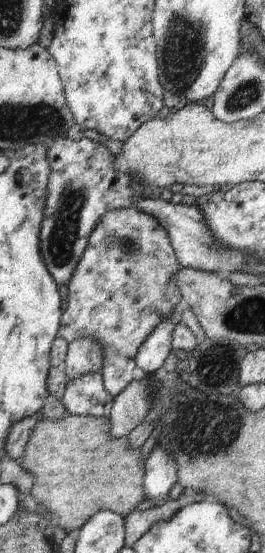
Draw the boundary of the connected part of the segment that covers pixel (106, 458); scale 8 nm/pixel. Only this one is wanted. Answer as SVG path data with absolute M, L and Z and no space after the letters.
M68 415L59 421L38 419L37 426L29 436L25 454L19 463L35 478L30 494L39 507L41 505L47 508L48 515L57 518L58 526L66 533L82 529L97 512L111 511L122 517L129 515L136 506L145 501L143 474L146 460L143 460L140 448L131 448L125 436L113 438L109 434L110 429L108 418Z

